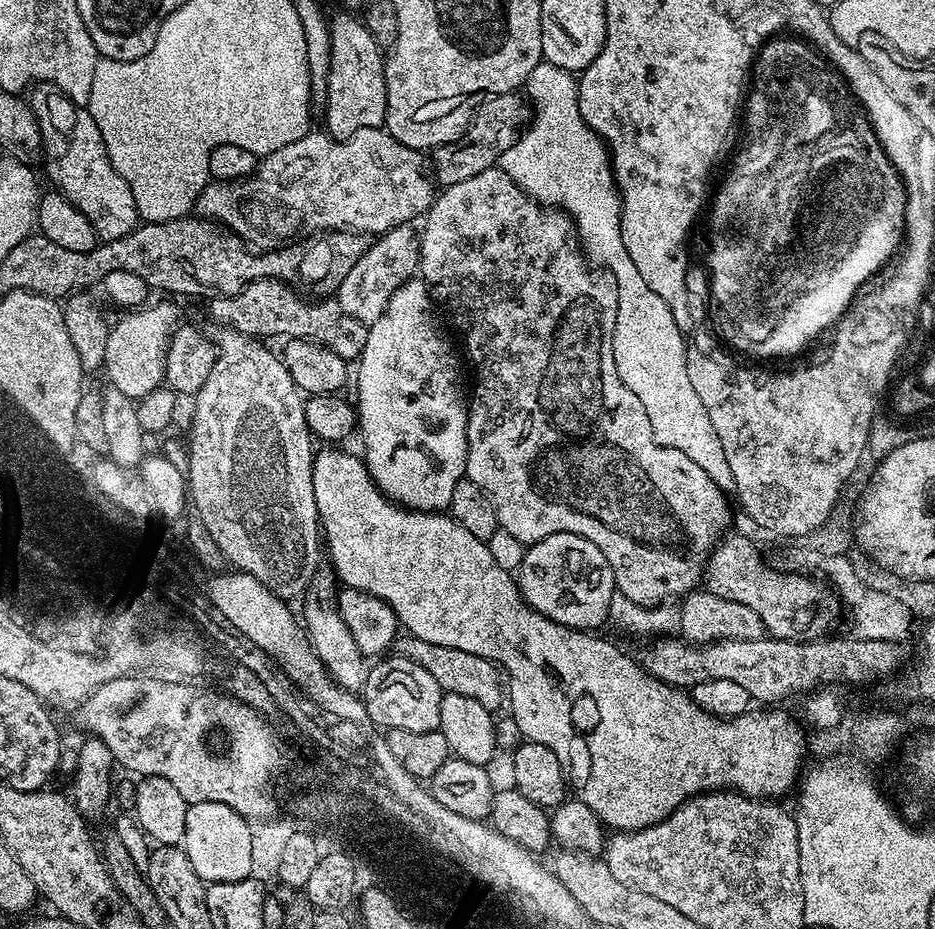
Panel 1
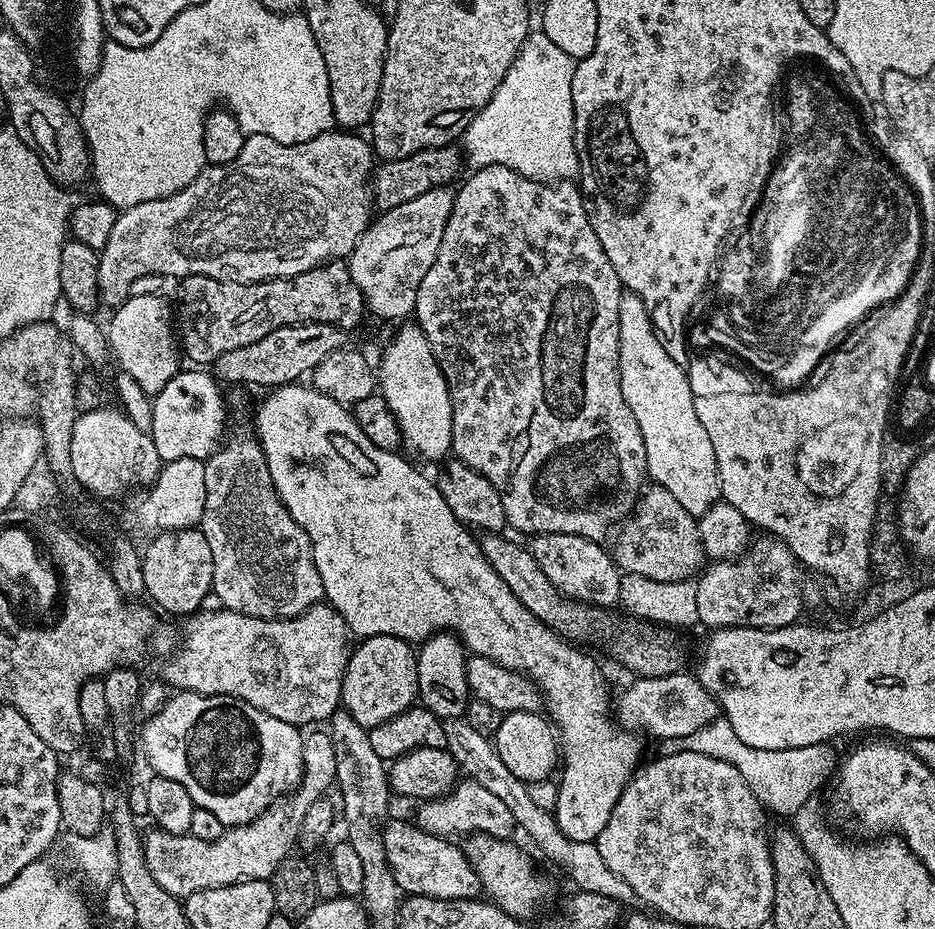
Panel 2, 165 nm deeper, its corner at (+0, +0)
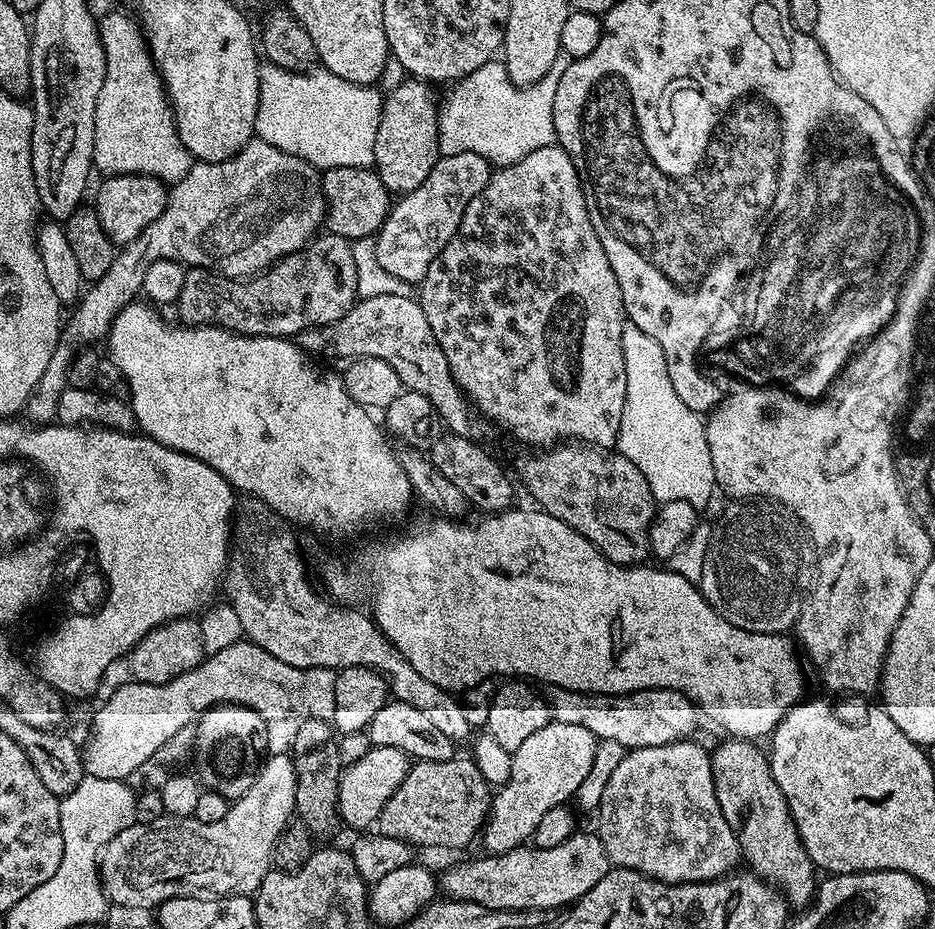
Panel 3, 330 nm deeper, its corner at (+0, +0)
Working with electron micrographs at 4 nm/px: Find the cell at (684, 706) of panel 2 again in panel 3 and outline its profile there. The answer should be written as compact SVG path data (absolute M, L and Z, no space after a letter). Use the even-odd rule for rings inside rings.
M552 720L542 730L534 730L522 746L512 753L510 778L499 785L492 797L492 811L482 829L483 851L488 854L510 852L535 837L538 822L550 810L567 805L590 774L597 738L586 726Z

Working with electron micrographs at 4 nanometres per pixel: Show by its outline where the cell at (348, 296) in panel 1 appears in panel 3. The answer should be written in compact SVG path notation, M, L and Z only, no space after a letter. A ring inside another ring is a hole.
M463 152L441 156L430 170L430 178L426 178L418 190L403 193L393 203L384 225L374 237L376 257L386 274L402 278L407 284L419 285L426 270L430 270L430 262L434 262L446 242L454 238L462 214L466 214L466 206L483 190L493 171L493 165L482 158L482 154Z

